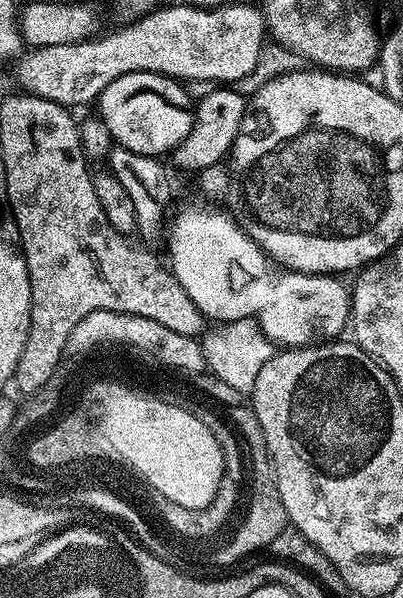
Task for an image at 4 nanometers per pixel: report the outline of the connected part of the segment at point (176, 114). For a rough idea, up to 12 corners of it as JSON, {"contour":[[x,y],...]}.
{"contour":[[161,73],[119,75],[99,115],[120,148],[160,158],[195,101]]}

